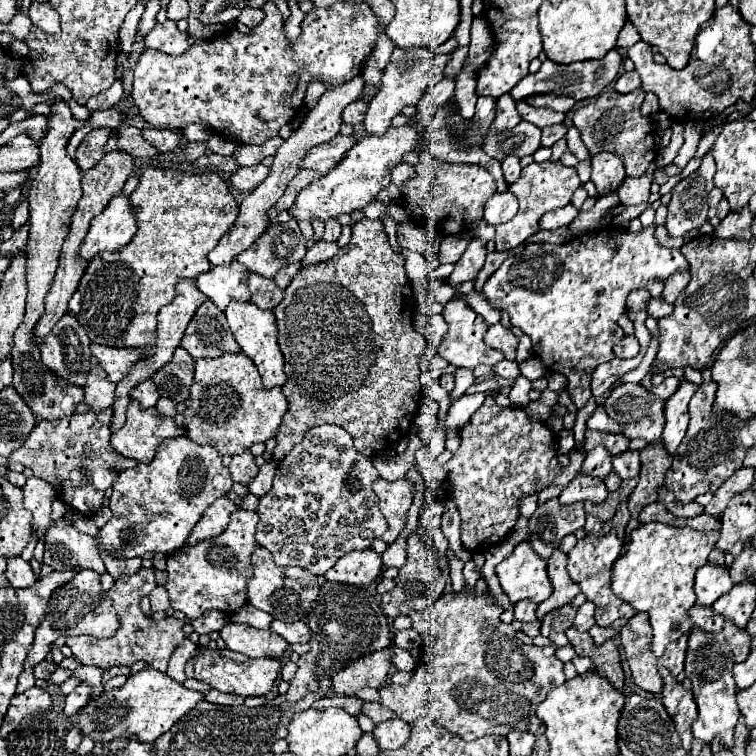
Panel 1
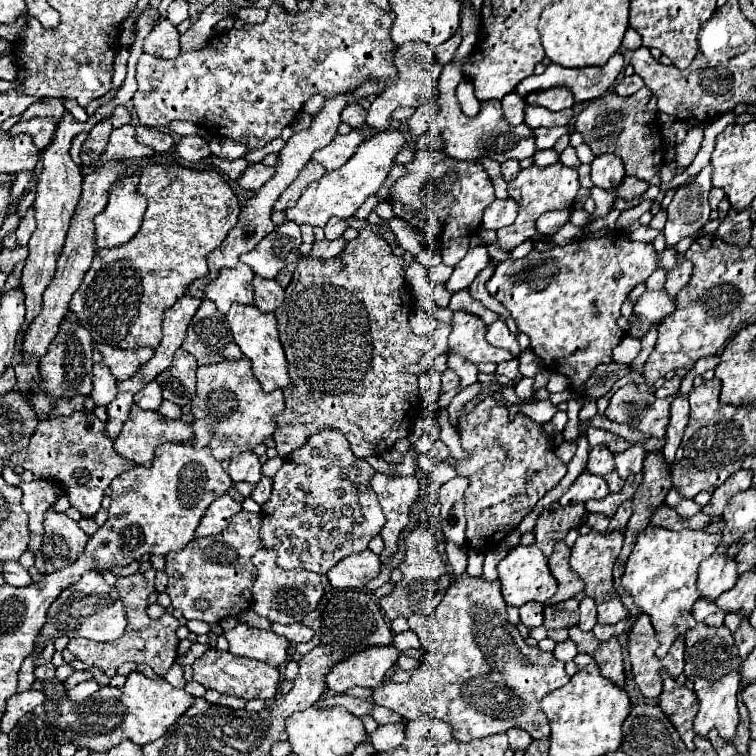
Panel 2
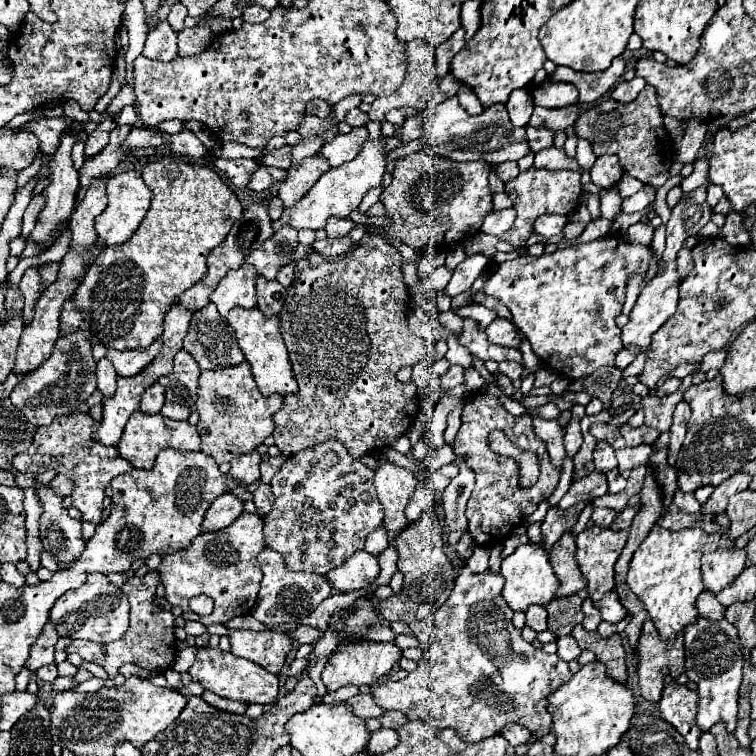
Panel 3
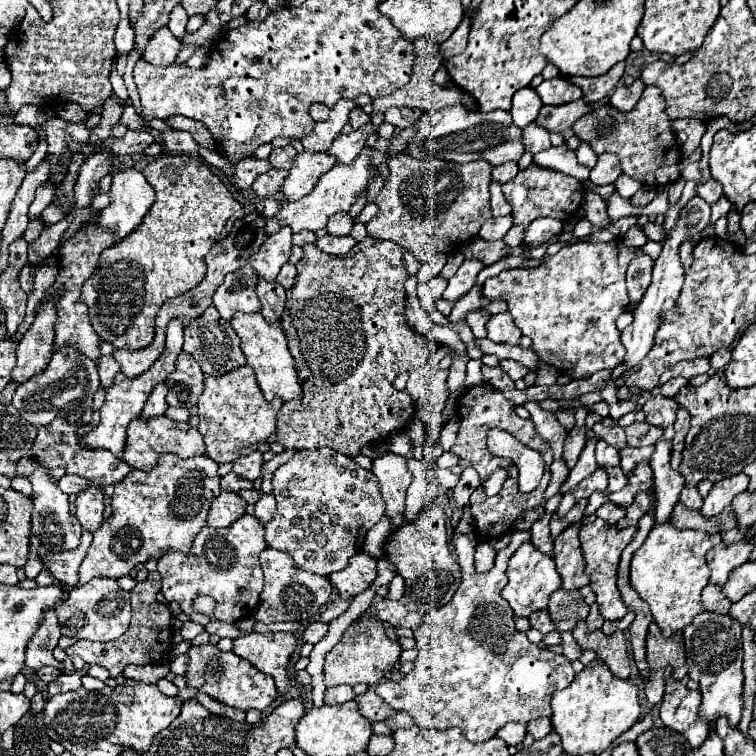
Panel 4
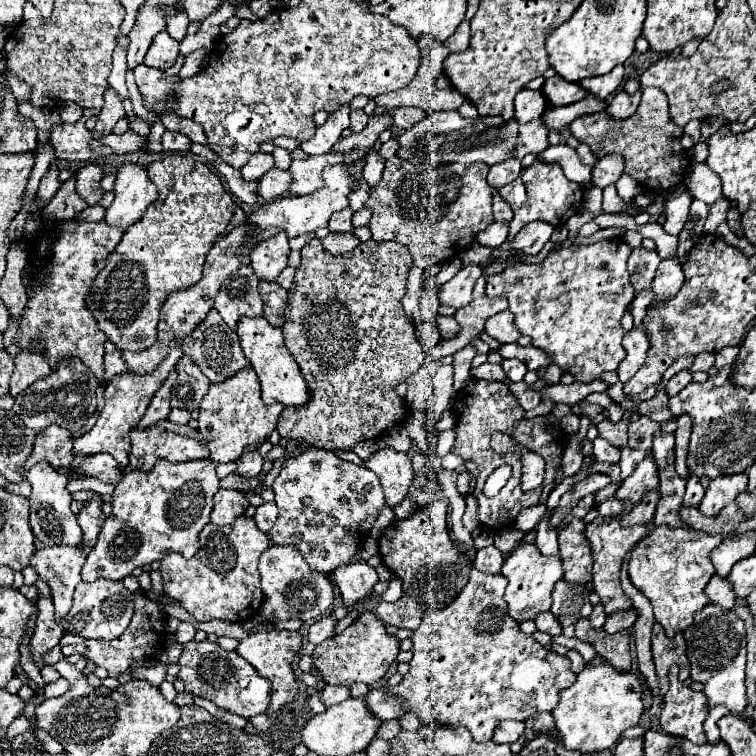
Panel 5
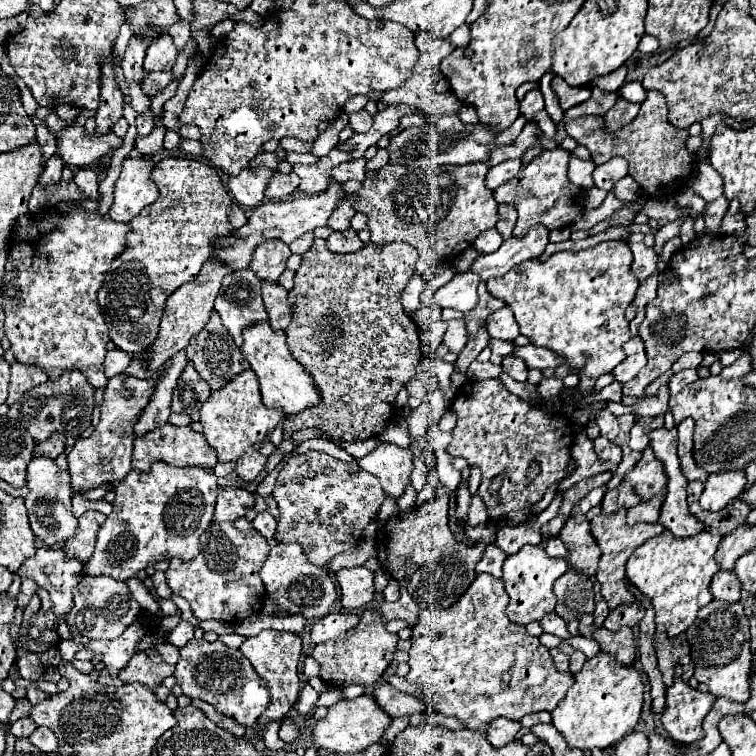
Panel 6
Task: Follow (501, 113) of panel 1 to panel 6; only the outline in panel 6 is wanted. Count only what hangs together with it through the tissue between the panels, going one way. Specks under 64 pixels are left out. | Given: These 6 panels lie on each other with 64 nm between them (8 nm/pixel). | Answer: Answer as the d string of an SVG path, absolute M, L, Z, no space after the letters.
M534 88L534 90L526 92L524 100L520 102L520 112L524 118L532 120L534 114L538 114L540 110L544 110L544 96L542 96L540 88Z

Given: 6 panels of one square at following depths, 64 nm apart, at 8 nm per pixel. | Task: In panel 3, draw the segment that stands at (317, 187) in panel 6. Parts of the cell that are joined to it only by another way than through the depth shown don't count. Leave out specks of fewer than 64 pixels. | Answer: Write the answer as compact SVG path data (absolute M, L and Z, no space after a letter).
M318 154L310 156L308 160L302 160L300 164L294 164L288 170L288 178L278 188L278 198L282 198L284 206L294 206L328 170L330 170L328 160L322 160L322 156Z

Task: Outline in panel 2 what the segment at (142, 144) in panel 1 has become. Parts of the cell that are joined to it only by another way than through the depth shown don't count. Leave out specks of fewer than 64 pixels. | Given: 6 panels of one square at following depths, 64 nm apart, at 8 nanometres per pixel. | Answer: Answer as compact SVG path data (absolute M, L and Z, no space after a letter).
M122 126L122 128L116 128L112 130L110 134L110 142L106 146L106 150L102 152L100 160L93 166L82 166L82 174L86 176L88 172L94 172L96 168L100 168L108 160L128 160L128 158L136 158L140 156L140 148L144 150L142 144L136 142L134 138L134 126Z

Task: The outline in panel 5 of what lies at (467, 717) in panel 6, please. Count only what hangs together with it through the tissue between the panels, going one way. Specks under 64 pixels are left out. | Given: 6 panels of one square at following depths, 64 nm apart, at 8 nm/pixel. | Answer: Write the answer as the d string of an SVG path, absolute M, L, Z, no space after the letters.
M472 568L470 580L458 598L442 610L426 612L418 630L414 630L410 672L398 686L384 686L384 690L402 696L422 724L440 722L448 728L464 726L472 732L476 742L488 742L494 728L504 720L526 720L536 712L552 712L558 704L560 690L576 680L566 656L546 650L534 636L526 636L518 622L508 616L504 600L506 584L508 580L502 574L484 574Z

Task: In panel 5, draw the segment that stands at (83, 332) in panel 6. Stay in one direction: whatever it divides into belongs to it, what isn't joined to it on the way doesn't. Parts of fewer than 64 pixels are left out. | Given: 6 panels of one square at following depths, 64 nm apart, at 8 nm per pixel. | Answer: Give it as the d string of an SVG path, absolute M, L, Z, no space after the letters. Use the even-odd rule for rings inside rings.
M72 218L72 220L58 222L58 224L42 224L36 236L26 236L22 240L26 246L24 250L28 252L28 262L24 266L24 272L22 272L22 280L24 280L26 294L28 294L28 304L18 318L18 332L14 336L14 344L20 350L44 354L44 358L48 360L52 370L56 370L56 364L64 358L78 358L92 370L98 384L104 384L104 364L102 364L104 360L102 360L102 356L104 356L104 342L108 338L104 336L104 332L100 332L96 318L92 316L92 310L88 308L88 298L92 296L94 278L104 268L106 256L110 252L114 252L116 244L122 240L122 234L124 232L120 232L120 228L114 228L114 226L104 224L104 222L78 222L76 218ZM44 238L52 238L52 246L50 246L48 254L38 252L38 244Z

